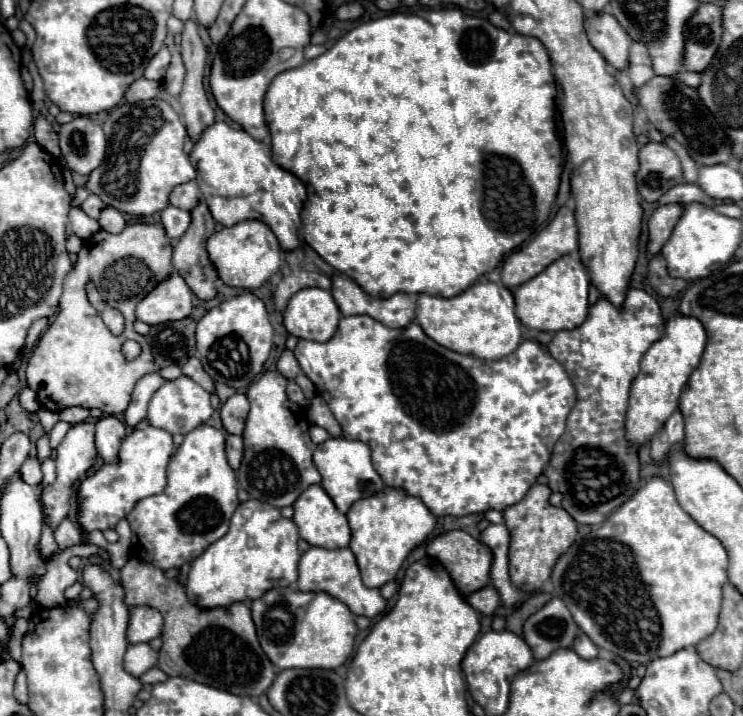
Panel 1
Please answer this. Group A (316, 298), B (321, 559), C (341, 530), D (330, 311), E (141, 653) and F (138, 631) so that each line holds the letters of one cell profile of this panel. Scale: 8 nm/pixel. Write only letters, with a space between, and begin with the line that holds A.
A D
B
C
E
F

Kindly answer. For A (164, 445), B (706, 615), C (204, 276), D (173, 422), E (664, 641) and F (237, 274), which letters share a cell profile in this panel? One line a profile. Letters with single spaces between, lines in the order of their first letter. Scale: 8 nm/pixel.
A
B E
C
D
F

